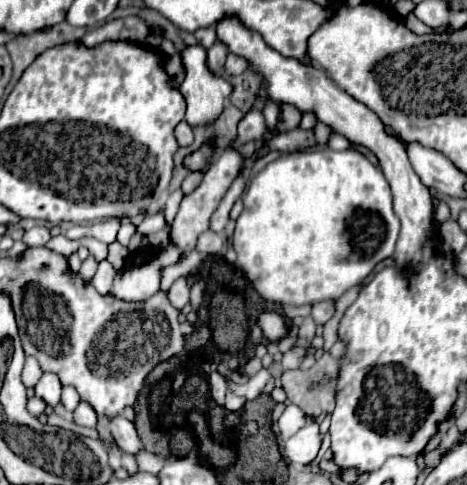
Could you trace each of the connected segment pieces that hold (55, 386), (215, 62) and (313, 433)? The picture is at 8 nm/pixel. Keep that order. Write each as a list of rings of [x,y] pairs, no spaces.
[[[45,373],[35,385],[35,397],[43,399],[47,405],[55,407],[61,401],[61,381],[55,373]]]
[[[217,41],[211,49],[207,49],[207,67],[209,67],[209,71],[219,75],[221,69],[223,69],[225,57],[227,57],[227,45]]]
[[[309,421],[303,429],[299,429],[293,437],[287,439],[287,443],[285,443],[285,459],[291,461],[291,463],[307,465],[309,461],[315,459],[319,447],[321,447],[319,425],[315,421]]]

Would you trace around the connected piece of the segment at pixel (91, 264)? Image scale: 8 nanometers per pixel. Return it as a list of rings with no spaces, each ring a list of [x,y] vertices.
[[[89,257],[87,261],[83,261],[83,265],[81,265],[81,271],[79,271],[79,275],[81,275],[81,279],[83,279],[85,283],[89,283],[89,281],[93,279],[95,271],[97,271],[97,261],[95,261],[93,257]]]

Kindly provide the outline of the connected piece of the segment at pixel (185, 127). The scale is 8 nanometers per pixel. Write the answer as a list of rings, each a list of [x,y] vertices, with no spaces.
[[[187,121],[179,123],[179,127],[175,127],[175,139],[179,145],[189,145],[193,141],[193,131],[191,131],[191,125]]]

